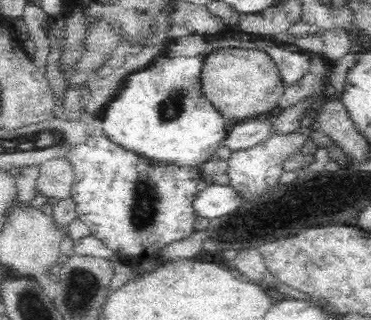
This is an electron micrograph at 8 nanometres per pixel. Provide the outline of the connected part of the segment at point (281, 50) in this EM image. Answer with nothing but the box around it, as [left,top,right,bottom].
[254,35,310,83]

